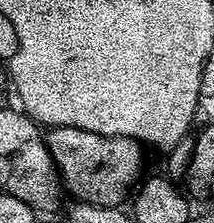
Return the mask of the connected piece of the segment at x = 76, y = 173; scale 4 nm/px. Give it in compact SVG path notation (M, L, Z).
M56 125L46 130L45 140L51 162L58 169L66 190L68 187L80 202L89 205L122 206L123 196L127 192L130 194L133 186L140 180L138 177L141 145L132 137L106 137L77 127Z

